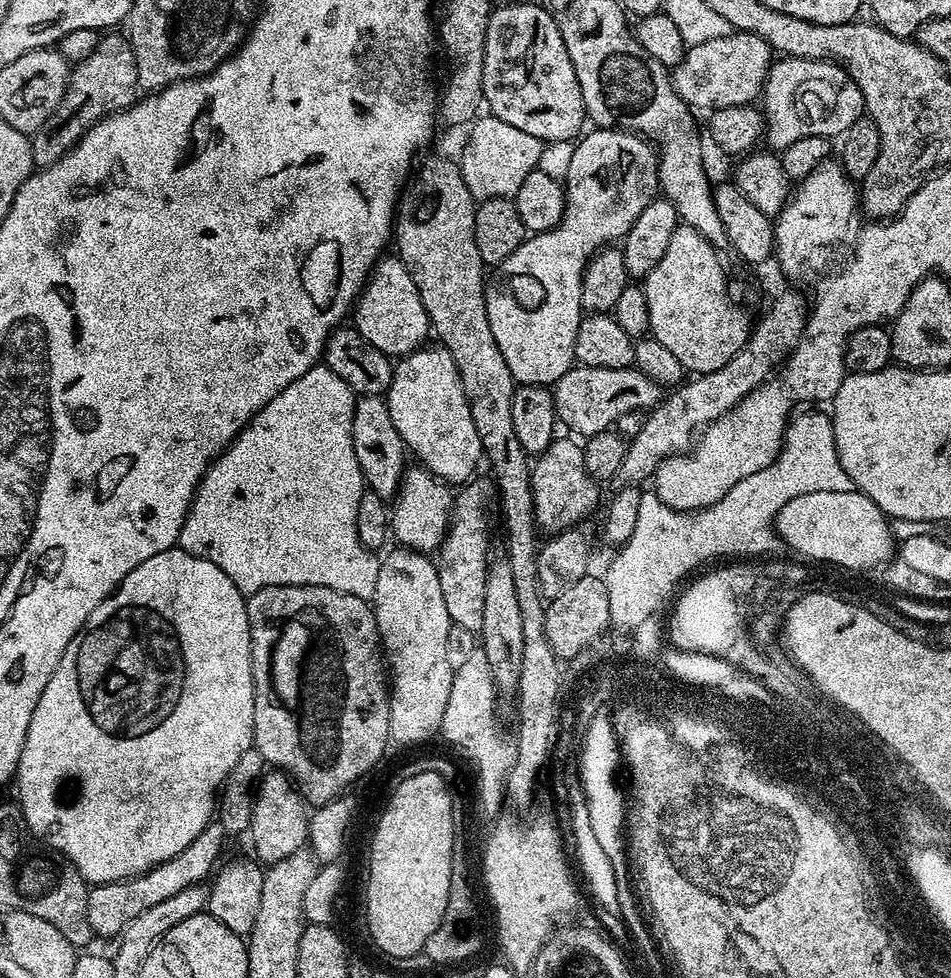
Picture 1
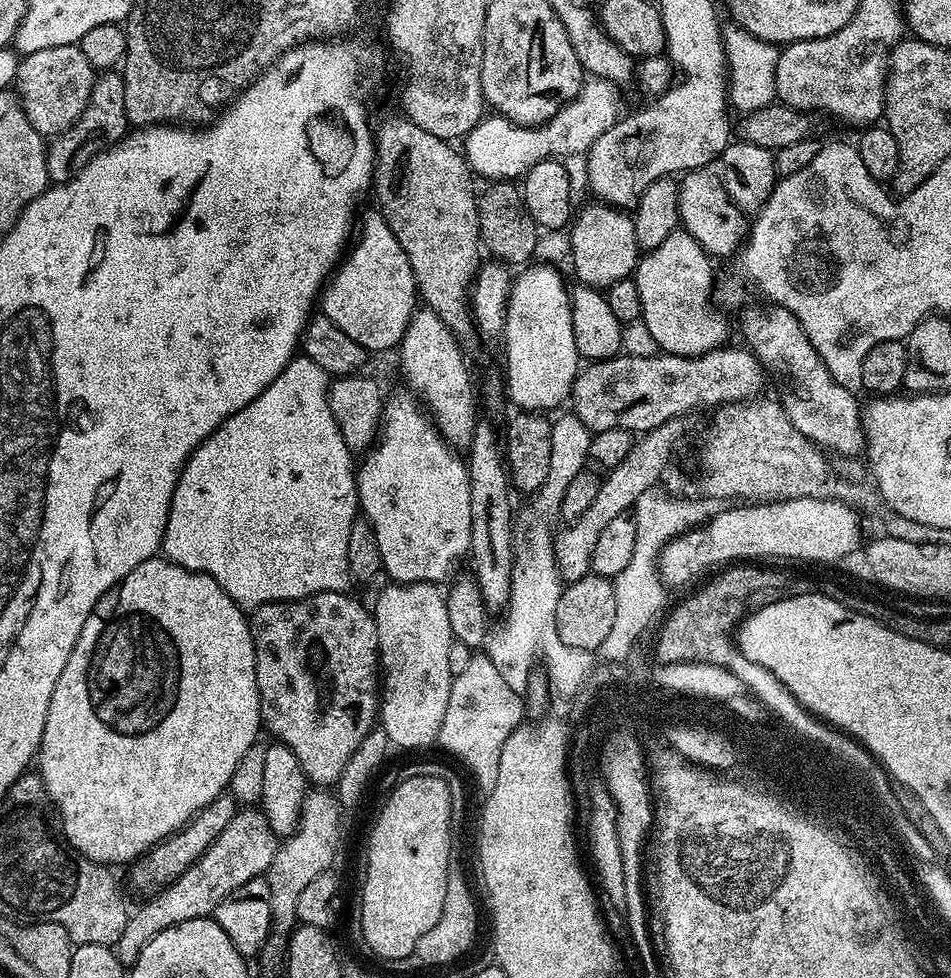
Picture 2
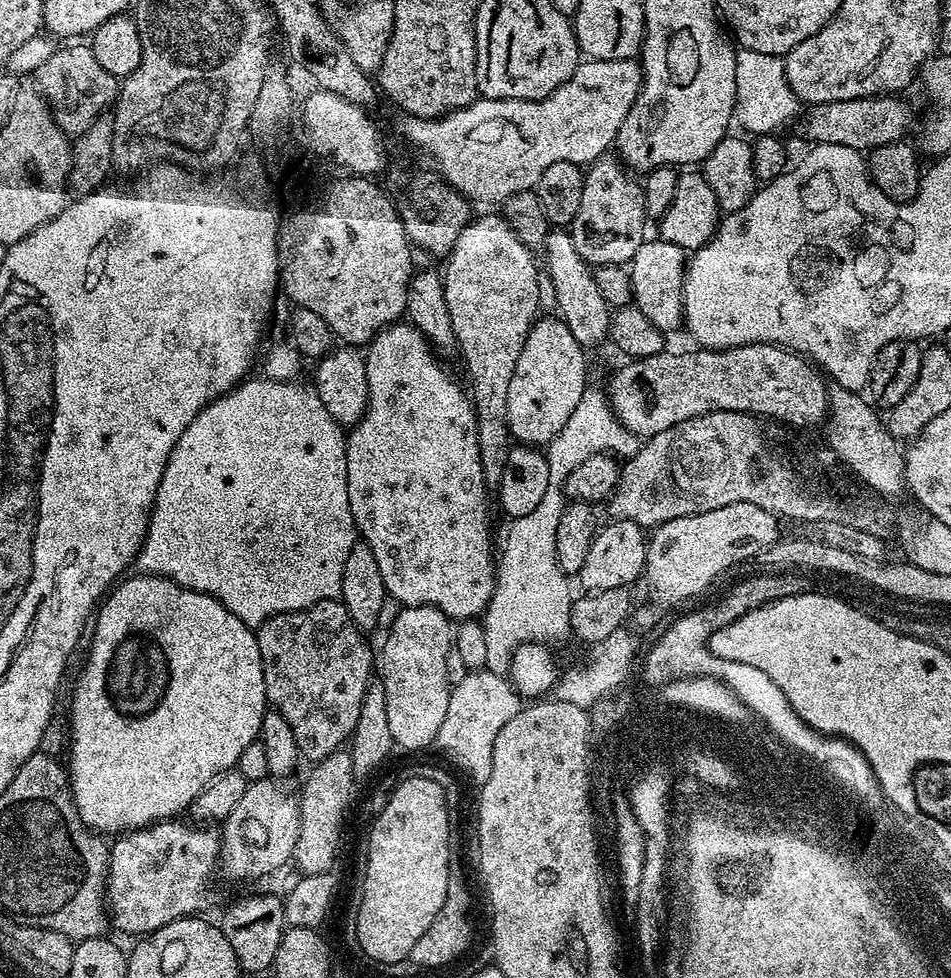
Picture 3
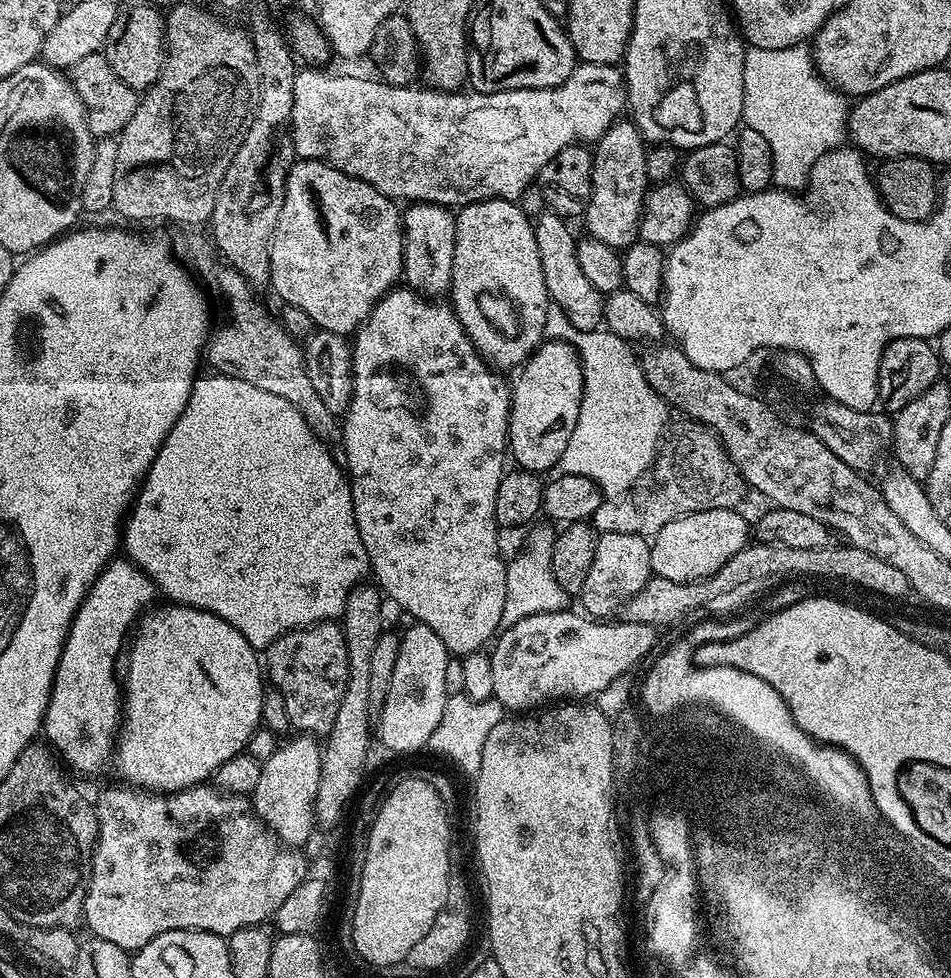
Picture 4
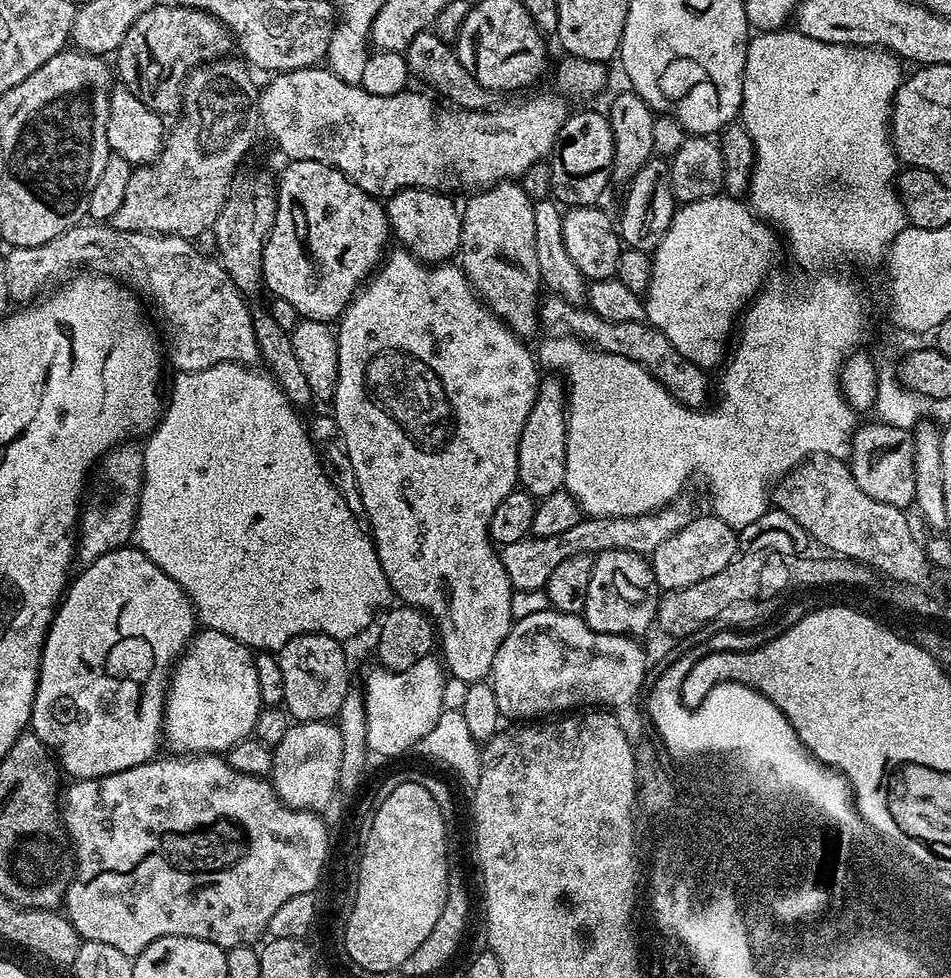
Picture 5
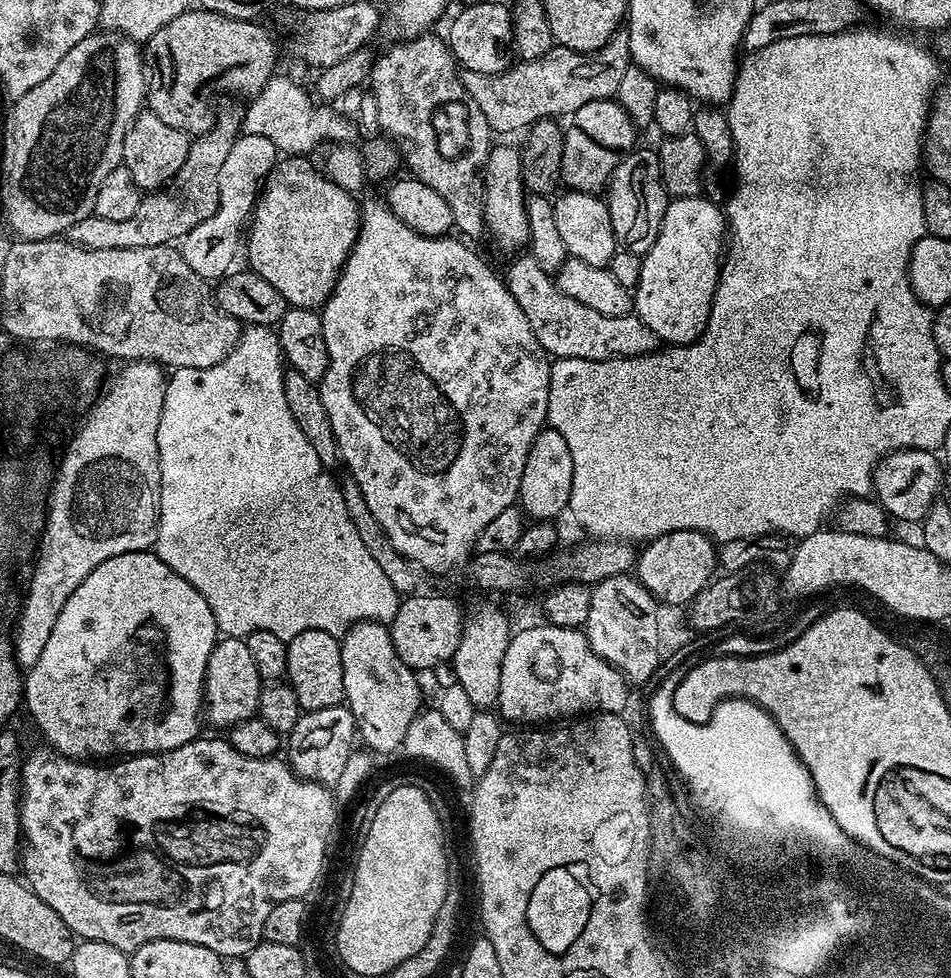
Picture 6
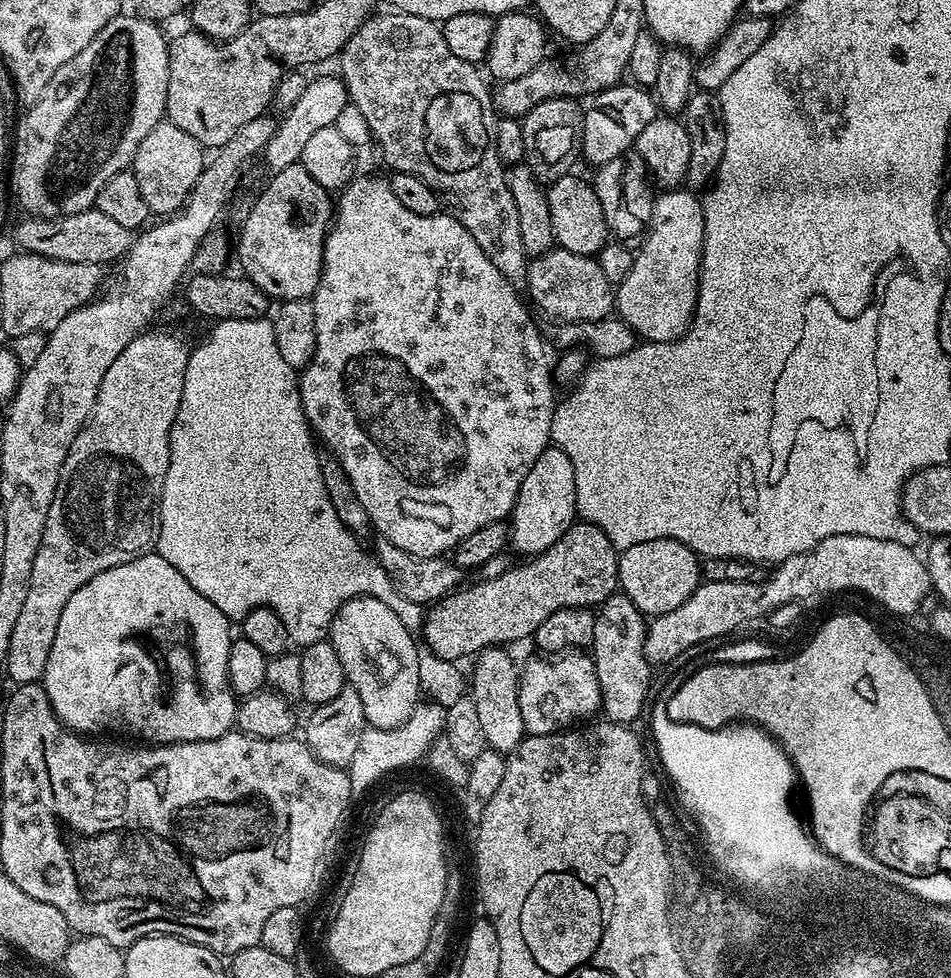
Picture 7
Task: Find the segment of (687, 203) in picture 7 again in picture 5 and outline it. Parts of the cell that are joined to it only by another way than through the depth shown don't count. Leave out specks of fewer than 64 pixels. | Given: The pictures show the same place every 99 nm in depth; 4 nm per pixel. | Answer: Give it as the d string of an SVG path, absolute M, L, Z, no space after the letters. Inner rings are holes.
M727 194L719 196L711 196L710 198L702 198L698 202L690 202L689 204L680 204L675 214L672 216L670 226L660 235L660 241L657 242L654 251L651 253L652 273L648 279L648 291L643 297L644 314L647 323L652 324L658 330L662 330L662 334L666 334L666 338L670 338L670 342L674 346L674 350L678 350L678 354L685 356L691 364L696 364L705 370L711 370L715 364L723 365L726 360L726 353L729 351L730 344L727 344L728 335L733 335L734 329L738 324L738 317L743 313L746 305L760 291L765 283L764 275L768 272L768 267L772 264L772 259L776 256L776 240L777 233L774 231L771 223L759 219L751 207L743 199Z

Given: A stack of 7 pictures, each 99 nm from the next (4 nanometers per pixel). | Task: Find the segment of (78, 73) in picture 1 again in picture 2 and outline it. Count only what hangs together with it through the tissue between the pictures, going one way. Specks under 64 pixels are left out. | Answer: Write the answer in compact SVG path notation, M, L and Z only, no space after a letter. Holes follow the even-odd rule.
M108 70L97 75L90 94L90 102L86 110L82 110L82 114L76 119L74 127L67 128L62 134L51 137L47 141L46 170L48 179L53 185L65 184L67 180L73 180L92 161L93 156L124 139L130 128L124 113L125 106L126 90L123 75L116 70Z

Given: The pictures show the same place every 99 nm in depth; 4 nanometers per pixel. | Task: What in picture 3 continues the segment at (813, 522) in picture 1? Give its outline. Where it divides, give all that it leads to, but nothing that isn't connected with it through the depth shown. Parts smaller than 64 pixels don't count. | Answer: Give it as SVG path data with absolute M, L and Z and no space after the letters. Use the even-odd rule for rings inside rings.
M734 502L731 506L722 506L722 510L706 510L706 514L674 518L661 524L647 537L647 579L692 580L688 592L696 596L707 590L708 584L704 580L718 579L727 568L751 556L759 557L781 539L780 524L781 521L772 513L750 502Z

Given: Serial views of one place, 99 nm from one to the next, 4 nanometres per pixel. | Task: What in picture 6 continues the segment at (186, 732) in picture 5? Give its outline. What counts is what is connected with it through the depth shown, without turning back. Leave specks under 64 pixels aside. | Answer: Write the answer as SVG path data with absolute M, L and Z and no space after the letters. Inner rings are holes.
M243 638L217 639L204 675L204 702L206 720L217 724L221 730L232 728L238 722L257 715L260 707L262 681L258 666L254 666L254 654L246 646Z

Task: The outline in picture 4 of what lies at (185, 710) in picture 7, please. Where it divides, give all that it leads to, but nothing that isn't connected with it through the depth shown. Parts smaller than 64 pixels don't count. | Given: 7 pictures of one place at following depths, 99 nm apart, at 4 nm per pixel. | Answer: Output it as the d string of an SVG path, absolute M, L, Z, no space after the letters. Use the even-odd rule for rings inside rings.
M113 558L100 571L86 598L78 606L56 667L56 677L52 679L52 693L42 725L43 735L48 735L47 743L69 769L96 772L107 760L109 763L113 759L122 723L118 661L130 629L157 596L158 589L152 579L131 560Z

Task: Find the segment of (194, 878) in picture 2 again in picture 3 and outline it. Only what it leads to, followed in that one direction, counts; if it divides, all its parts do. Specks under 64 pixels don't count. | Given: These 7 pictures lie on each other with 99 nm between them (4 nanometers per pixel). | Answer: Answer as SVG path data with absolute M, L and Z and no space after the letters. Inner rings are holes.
M275 779L251 781L242 794L242 799L234 802L234 810L222 821L220 833L220 859L218 872L228 880L256 880L259 876L268 876L279 868L290 864L294 854L294 846L298 842L298 826L300 825L300 802L295 795L287 796L279 788Z

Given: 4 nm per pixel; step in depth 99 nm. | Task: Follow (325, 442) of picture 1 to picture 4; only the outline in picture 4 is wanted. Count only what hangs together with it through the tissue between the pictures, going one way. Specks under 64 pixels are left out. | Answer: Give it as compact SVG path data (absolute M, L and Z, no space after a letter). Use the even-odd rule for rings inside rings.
M219 374L201 375L192 387L190 398L186 402L186 410L174 422L174 430L162 442L150 470L135 493L122 528L122 548L127 559L140 568L156 585L159 595L173 604L185 604L198 610L206 610L210 614L218 614L250 646L257 650L267 650L278 637L295 628L307 628L309 624L323 624L343 617L346 598L357 584L369 575L366 546L362 546L362 538L358 534L358 526L354 522L354 506L352 505L352 486L345 469L328 453L329 445L319 440L306 426L306 418L286 398L278 394L270 394L270 390L258 390L258 386L250 386L250 382L242 382L239 378L230 378Z

